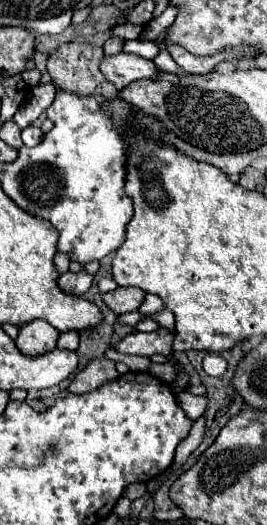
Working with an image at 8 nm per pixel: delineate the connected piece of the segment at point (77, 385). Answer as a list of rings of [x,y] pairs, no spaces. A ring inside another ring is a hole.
[[[93,358],[83,370],[79,370],[69,386],[69,392],[75,392],[75,394],[85,394],[85,392],[91,392],[95,388],[99,388],[101,384],[105,382],[111,382],[119,376],[117,368],[115,368],[115,362],[109,360],[109,358]]]

